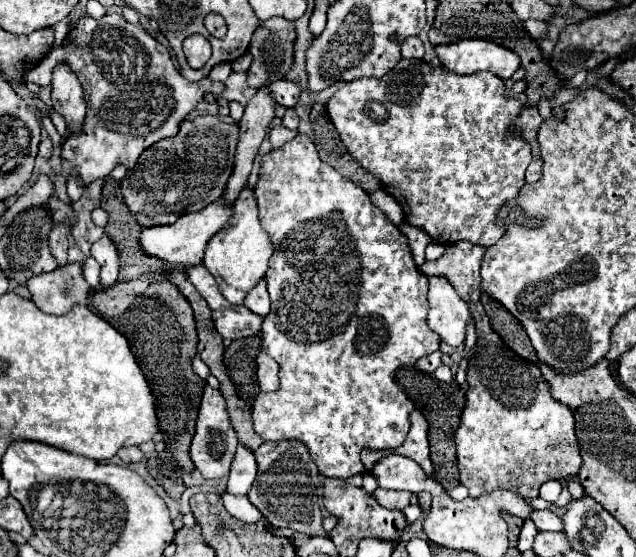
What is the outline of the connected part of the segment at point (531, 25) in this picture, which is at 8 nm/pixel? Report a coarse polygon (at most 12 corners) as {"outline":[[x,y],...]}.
{"outline":[[527,20],[522,24],[533,38],[544,38],[547,25]]}

